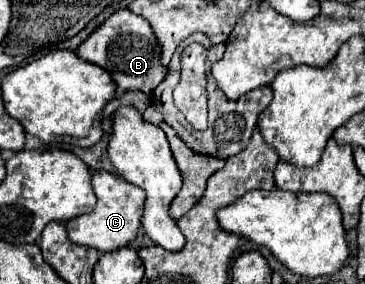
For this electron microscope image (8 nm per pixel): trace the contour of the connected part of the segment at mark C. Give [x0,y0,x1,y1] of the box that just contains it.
[66,169,146,253]

